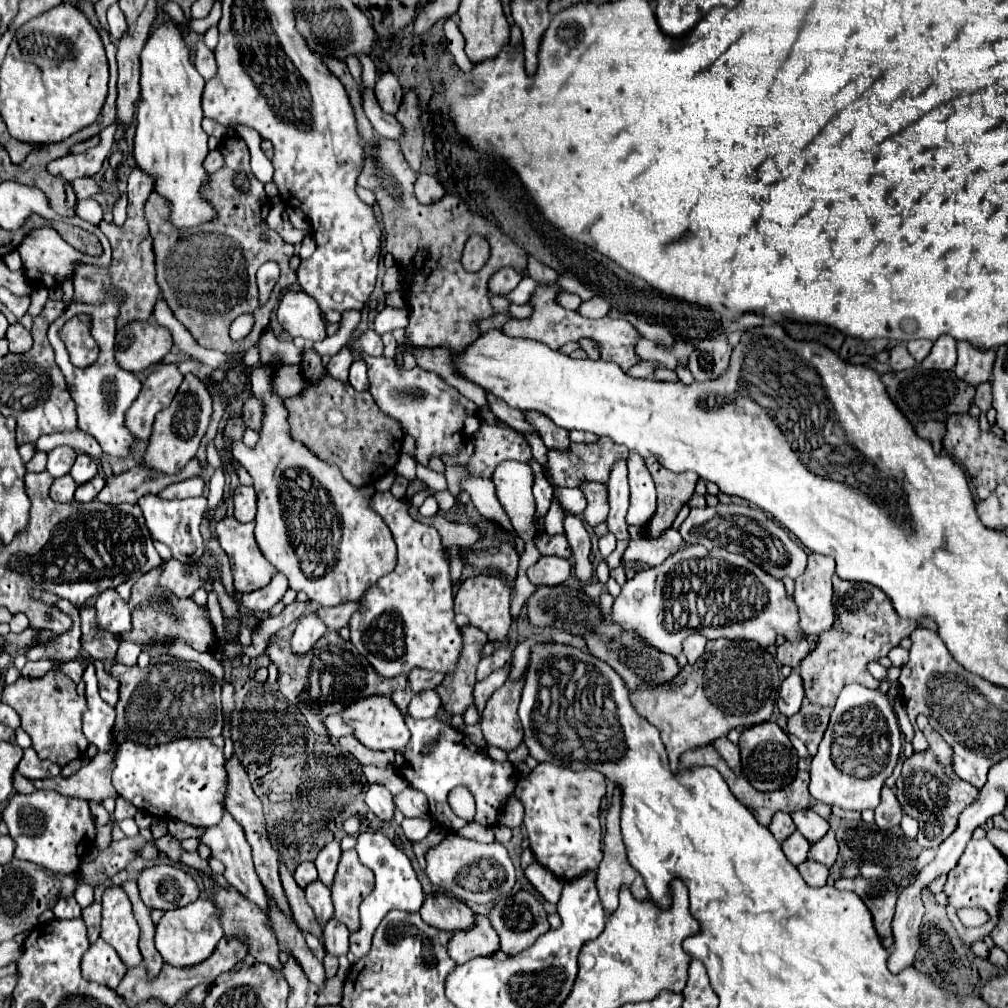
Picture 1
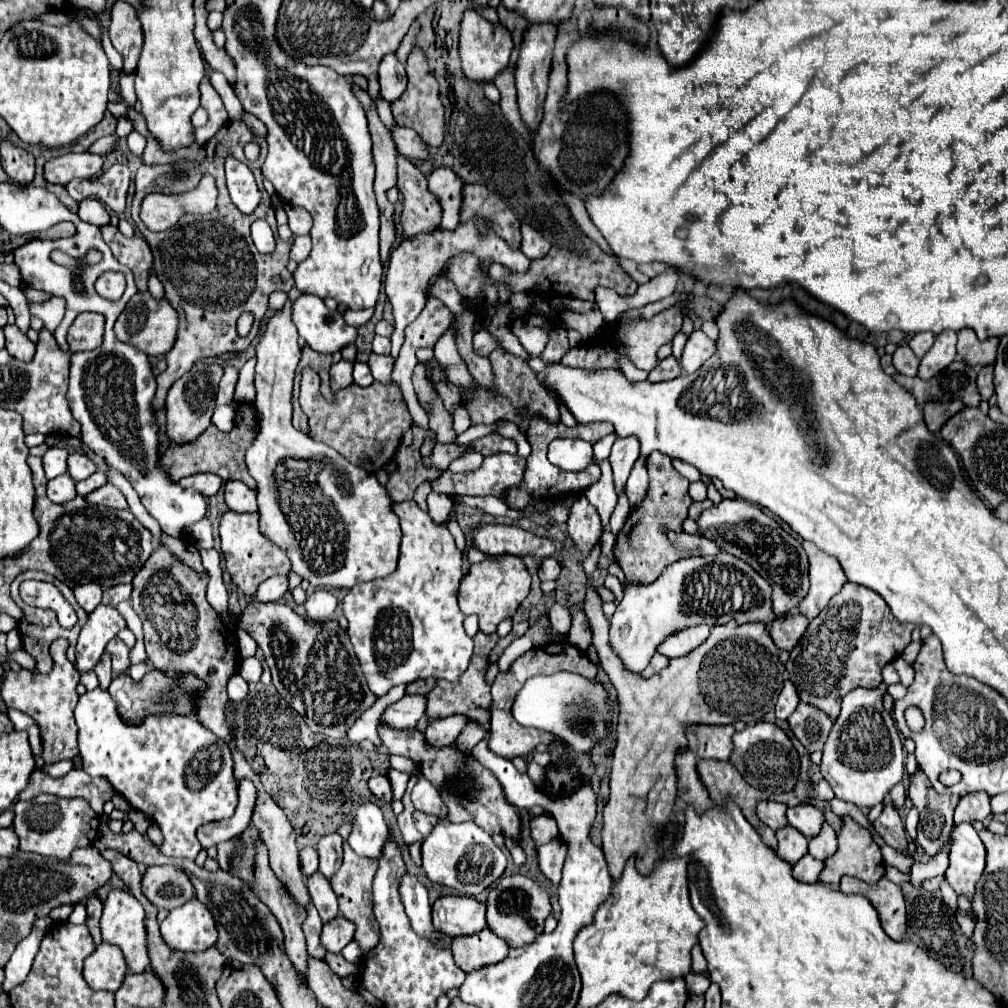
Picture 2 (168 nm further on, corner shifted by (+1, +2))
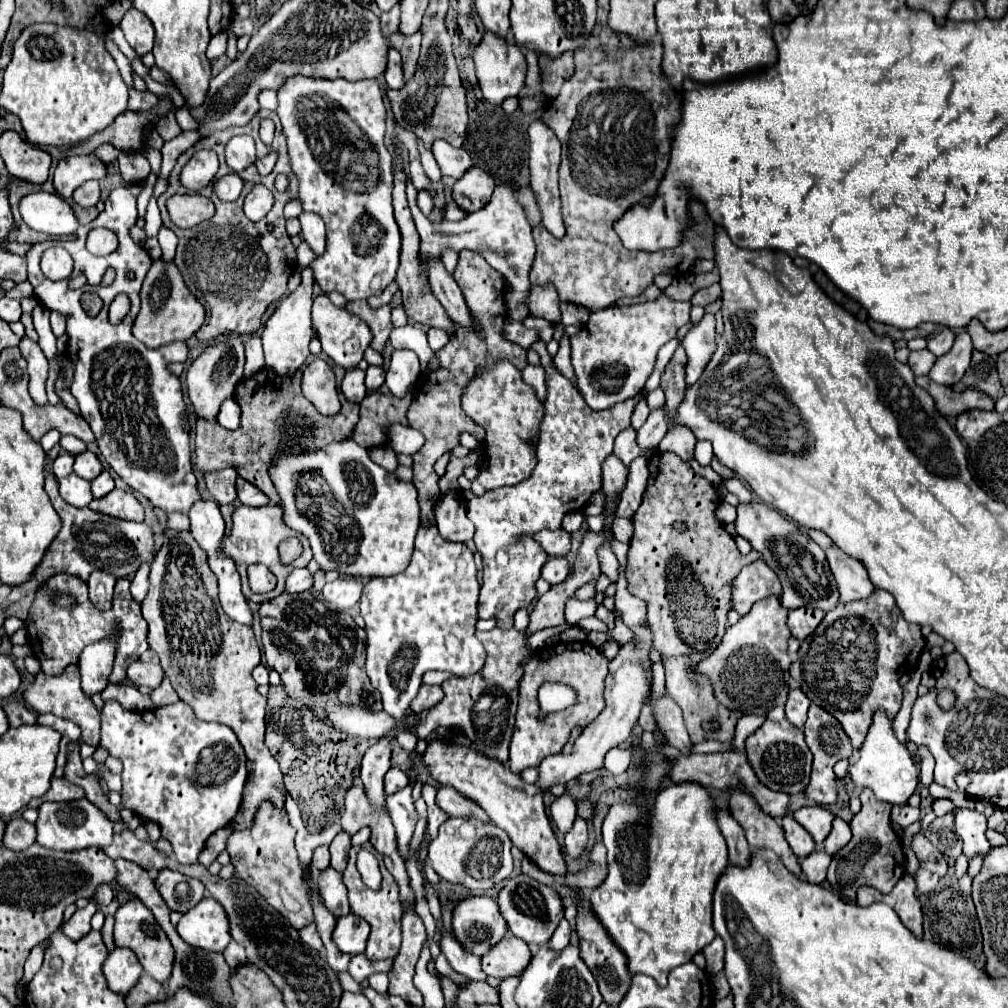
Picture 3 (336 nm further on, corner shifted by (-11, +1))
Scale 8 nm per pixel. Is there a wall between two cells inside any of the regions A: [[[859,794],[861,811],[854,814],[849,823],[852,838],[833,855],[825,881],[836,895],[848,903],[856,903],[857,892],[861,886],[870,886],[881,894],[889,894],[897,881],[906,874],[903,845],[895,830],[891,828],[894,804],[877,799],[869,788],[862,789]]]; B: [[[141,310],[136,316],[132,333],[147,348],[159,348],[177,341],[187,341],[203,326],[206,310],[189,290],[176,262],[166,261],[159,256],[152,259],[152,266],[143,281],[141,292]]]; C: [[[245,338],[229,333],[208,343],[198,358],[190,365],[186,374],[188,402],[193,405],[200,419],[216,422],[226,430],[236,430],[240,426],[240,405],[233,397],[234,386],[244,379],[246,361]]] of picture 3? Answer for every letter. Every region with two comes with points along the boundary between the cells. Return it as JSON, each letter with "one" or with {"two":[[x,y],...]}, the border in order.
{"A":"one","B":"one","C":{"two":[[233,398],[228,397],[220,405],[216,414],[217,422]]}}

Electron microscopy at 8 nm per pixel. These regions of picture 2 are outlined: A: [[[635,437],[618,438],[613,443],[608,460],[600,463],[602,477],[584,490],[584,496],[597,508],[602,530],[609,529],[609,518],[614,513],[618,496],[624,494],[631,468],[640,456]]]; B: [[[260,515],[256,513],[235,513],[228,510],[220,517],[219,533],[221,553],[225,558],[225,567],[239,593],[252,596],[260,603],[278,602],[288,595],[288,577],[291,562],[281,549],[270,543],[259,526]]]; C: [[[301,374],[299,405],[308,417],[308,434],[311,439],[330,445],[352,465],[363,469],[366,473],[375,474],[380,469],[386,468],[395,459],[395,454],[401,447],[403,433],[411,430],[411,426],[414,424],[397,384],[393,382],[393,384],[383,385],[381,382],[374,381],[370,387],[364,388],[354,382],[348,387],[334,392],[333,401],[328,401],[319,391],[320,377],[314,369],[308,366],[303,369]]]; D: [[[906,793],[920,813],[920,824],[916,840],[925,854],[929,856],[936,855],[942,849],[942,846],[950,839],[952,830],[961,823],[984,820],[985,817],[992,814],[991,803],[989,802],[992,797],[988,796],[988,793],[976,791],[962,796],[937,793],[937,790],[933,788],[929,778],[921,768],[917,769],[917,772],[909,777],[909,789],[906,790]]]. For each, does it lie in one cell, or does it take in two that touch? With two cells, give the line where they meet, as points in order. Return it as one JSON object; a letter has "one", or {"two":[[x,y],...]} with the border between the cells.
{"A":{"two":[[608,460],[613,487],[617,496]]},"B":{"two":[[286,576],[280,573],[269,576],[256,587],[253,591],[253,596]]},"C":"one","D":{"two":[[960,796],[953,809],[951,826],[953,828]]}}

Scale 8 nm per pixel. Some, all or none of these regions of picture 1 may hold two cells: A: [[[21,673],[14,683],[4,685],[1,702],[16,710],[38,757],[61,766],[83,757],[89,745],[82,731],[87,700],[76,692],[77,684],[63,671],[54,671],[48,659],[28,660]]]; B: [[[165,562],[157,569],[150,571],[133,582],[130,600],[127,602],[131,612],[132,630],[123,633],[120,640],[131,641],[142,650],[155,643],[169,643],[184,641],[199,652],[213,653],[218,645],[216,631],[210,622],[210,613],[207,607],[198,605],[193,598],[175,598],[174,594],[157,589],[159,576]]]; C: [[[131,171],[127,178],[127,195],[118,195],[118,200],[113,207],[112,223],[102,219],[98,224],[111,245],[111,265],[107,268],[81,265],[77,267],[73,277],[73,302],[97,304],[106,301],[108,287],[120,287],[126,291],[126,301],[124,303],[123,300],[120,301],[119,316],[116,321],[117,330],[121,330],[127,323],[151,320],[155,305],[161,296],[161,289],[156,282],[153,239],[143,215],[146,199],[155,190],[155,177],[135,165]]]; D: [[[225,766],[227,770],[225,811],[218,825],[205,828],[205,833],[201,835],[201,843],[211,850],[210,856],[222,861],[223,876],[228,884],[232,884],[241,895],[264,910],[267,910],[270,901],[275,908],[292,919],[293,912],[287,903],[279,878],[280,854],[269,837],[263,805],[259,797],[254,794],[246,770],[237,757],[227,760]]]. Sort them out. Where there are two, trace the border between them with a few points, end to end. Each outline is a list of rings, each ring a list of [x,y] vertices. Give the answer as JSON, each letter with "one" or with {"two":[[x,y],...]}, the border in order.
{"A":{"two":[[52,670],[50,669],[38,678],[22,676]]},"B":"one","C":{"two":[[127,195],[125,221],[120,225],[112,222]]},"D":{"two":[[225,811],[244,832],[250,848],[255,873],[268,901]]}}

